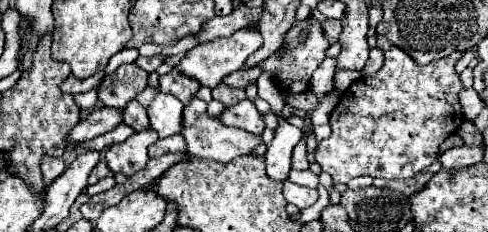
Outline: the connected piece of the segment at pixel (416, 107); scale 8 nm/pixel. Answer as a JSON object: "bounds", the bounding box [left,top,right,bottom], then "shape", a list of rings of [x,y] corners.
{"bounds":[315,35,465,183],"shape":[[[377,35],[377,45],[385,53],[383,67],[375,75],[357,79],[341,95],[329,121],[333,133],[315,151],[321,169],[337,183],[359,175],[409,179],[437,159],[439,145],[465,121],[459,103],[463,83],[455,71],[461,51],[429,65],[417,65],[385,35]]]}

